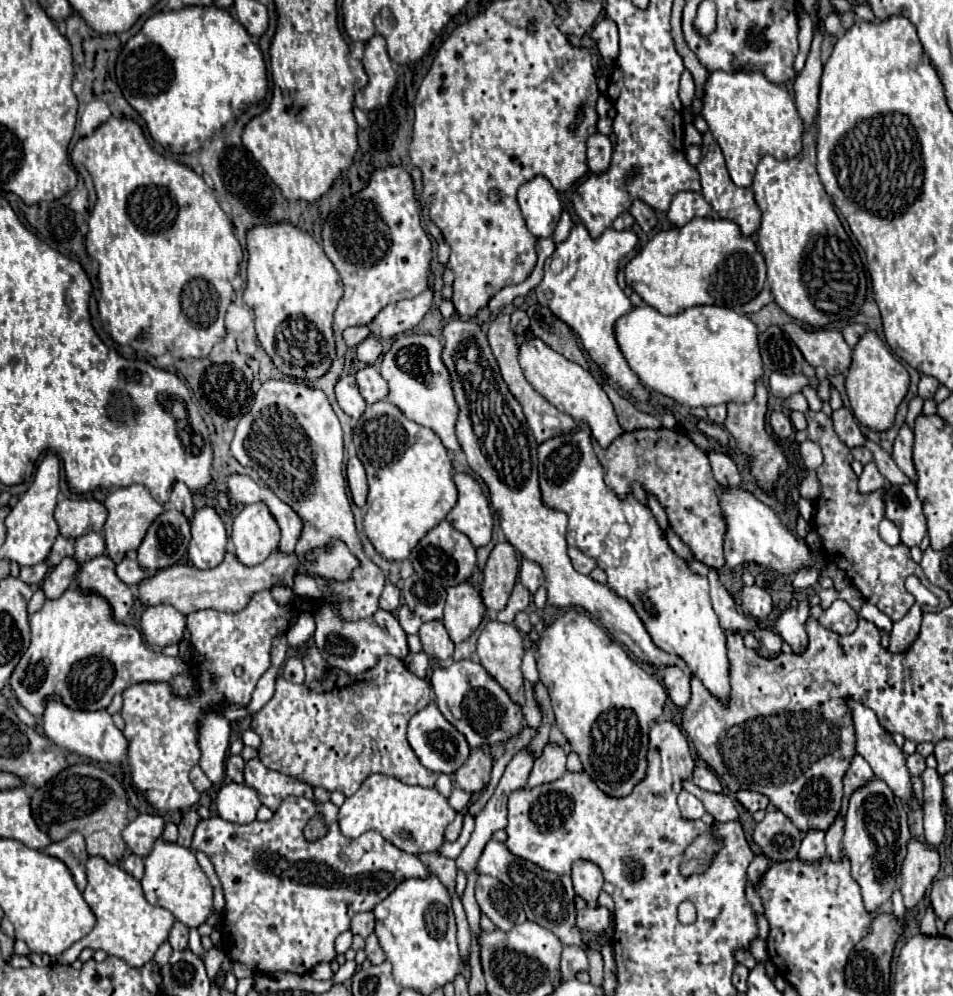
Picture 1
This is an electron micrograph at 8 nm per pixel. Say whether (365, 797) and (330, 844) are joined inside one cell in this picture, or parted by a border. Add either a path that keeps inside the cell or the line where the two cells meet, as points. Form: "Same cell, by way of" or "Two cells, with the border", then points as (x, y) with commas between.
Two cells, with the border (339, 809), (339, 827), (346, 838), (358, 839), (364, 832), (375, 830), (388, 840), (389, 843), (397, 847)

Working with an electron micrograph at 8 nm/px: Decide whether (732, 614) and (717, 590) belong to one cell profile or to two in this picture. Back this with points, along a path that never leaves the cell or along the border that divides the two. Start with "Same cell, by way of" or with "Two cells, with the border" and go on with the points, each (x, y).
Same cell, by way of (726, 613)

